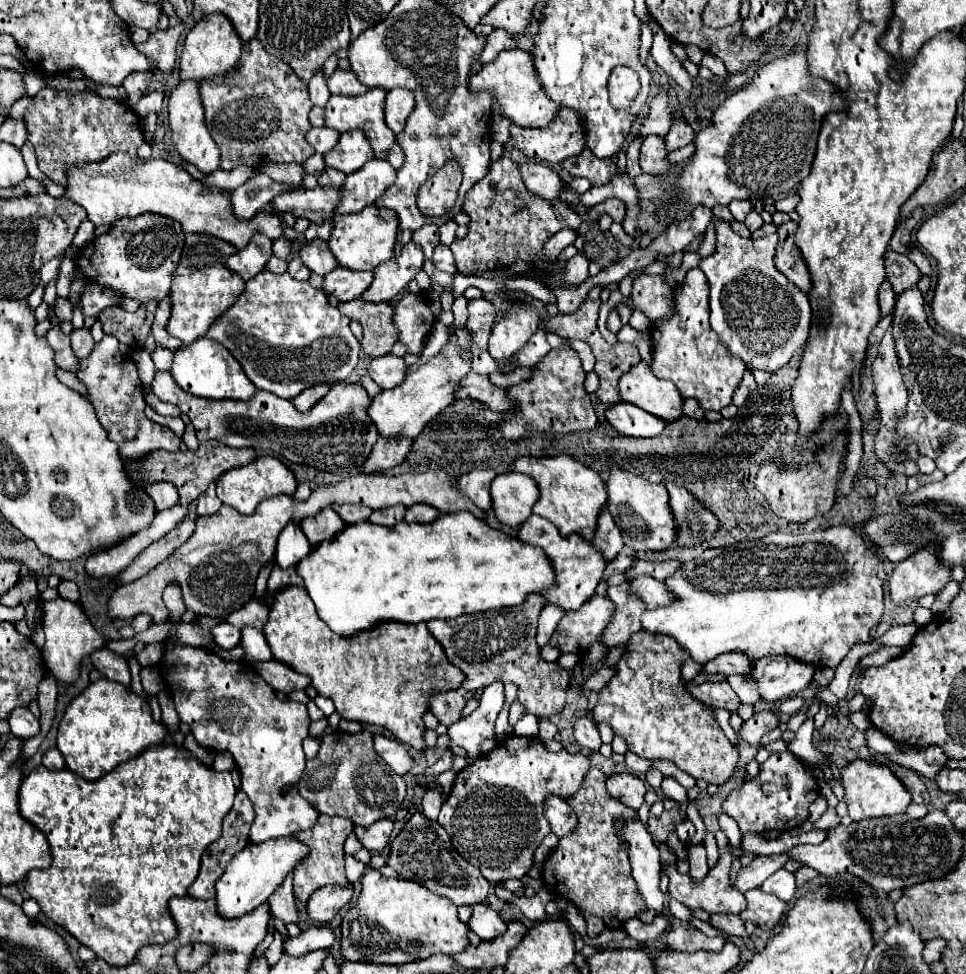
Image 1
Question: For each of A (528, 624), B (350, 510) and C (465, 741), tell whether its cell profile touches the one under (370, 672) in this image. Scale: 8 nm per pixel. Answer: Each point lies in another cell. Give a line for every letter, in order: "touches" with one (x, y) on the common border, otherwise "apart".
A: touches (449, 660)
B: apart
C: apart

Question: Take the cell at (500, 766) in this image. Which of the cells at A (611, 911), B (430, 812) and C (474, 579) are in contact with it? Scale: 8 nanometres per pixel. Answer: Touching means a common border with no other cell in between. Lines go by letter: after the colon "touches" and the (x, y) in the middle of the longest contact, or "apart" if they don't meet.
A: touches (581, 783)
B: touches (439, 812)
C: apart

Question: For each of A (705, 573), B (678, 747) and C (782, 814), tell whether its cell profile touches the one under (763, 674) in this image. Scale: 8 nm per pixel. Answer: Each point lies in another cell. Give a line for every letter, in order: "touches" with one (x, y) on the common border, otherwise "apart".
A: touches (788, 655)
B: apart
C: apart

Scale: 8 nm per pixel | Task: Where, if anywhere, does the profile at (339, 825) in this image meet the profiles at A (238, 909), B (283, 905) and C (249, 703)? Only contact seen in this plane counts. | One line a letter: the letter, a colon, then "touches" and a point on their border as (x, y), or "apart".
A: touches (308, 852)
B: touches (292, 888)
C: touches (310, 827)

